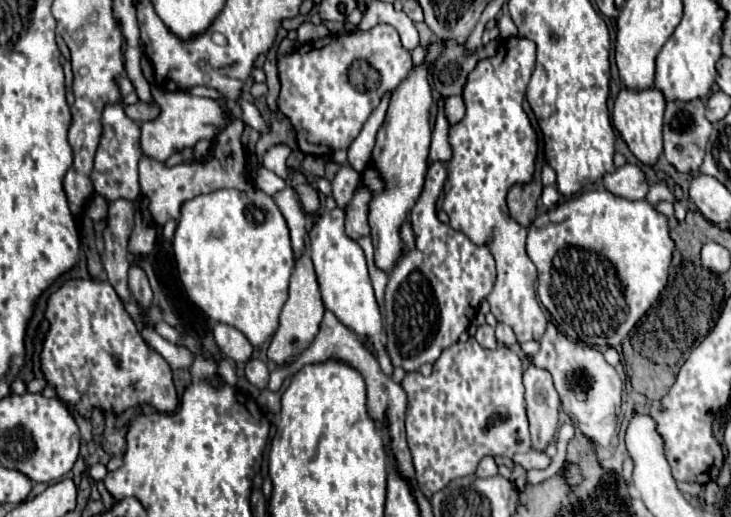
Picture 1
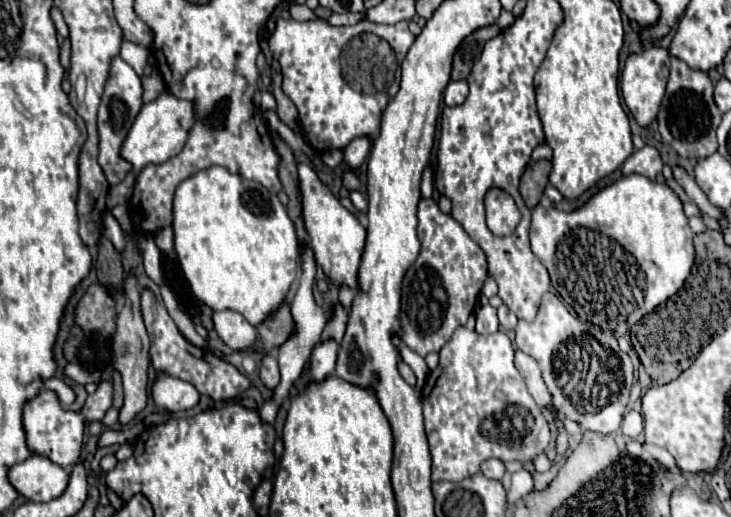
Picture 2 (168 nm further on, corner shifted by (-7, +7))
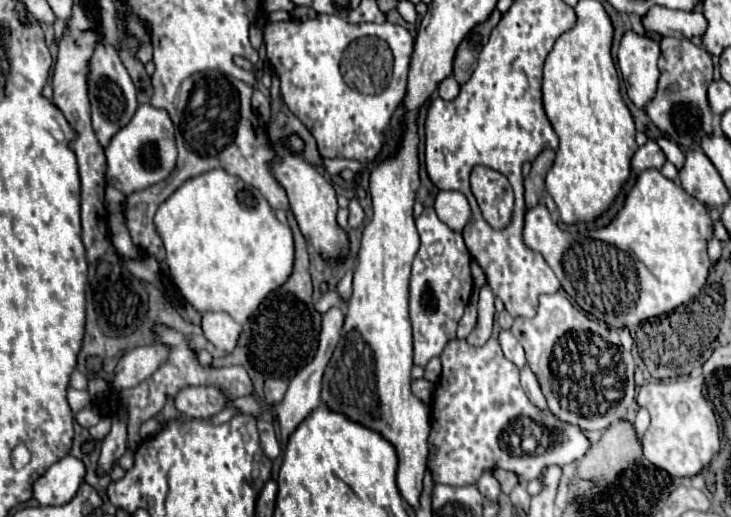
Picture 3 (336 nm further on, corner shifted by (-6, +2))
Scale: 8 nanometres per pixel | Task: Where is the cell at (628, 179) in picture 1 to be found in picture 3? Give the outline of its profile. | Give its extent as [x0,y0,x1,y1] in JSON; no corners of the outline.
[632,141,666,173]

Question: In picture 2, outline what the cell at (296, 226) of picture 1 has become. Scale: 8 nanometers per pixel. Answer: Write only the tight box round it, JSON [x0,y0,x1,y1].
[259,246,327,424]

